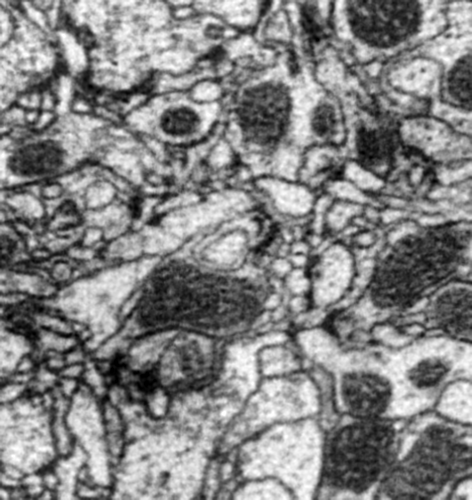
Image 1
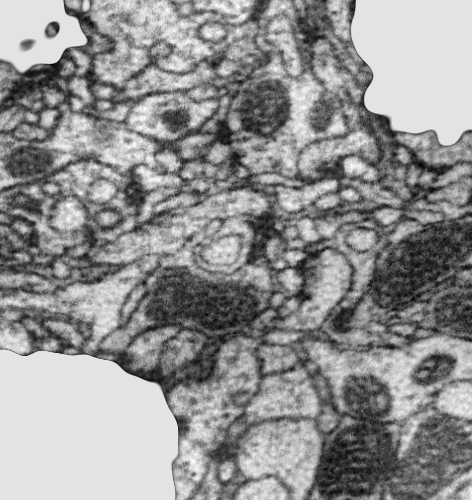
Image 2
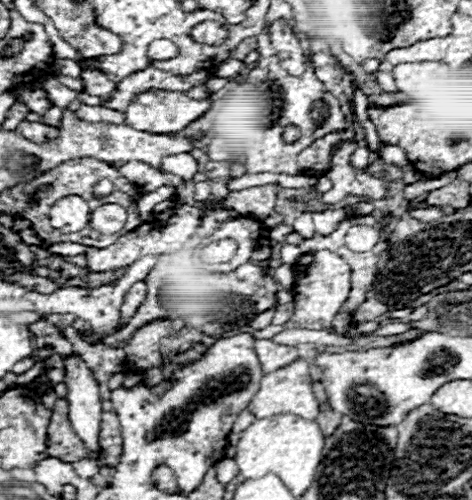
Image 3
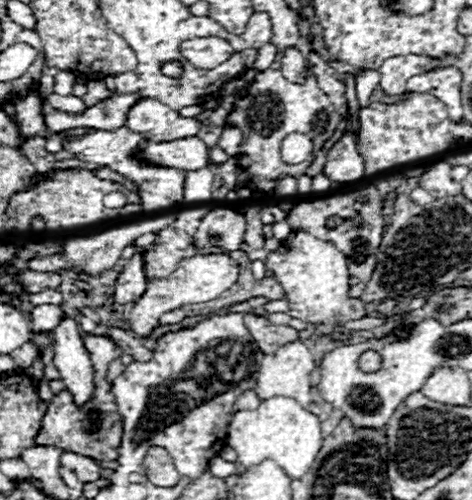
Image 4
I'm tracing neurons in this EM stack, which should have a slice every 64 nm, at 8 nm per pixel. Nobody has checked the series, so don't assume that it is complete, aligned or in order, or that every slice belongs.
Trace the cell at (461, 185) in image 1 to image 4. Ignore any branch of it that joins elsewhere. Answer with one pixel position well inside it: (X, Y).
(438, 181)

